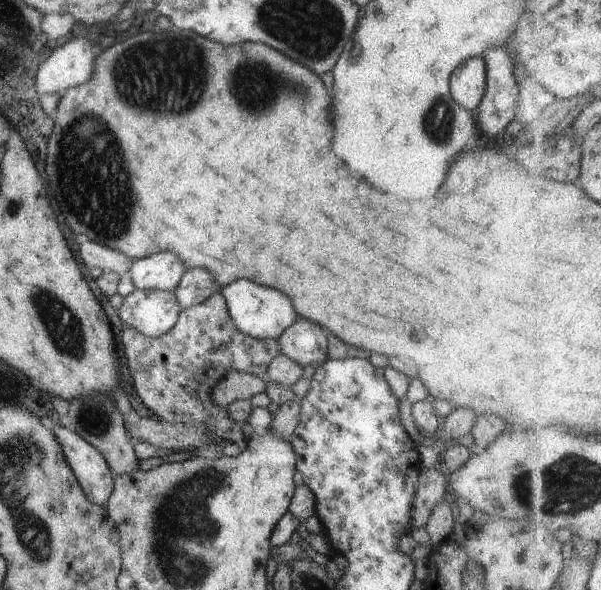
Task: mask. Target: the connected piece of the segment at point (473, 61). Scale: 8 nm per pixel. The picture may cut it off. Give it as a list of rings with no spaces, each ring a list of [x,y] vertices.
[[[481,56],[462,60],[449,77],[451,98],[465,110],[473,110],[480,103],[485,90],[485,65]]]

